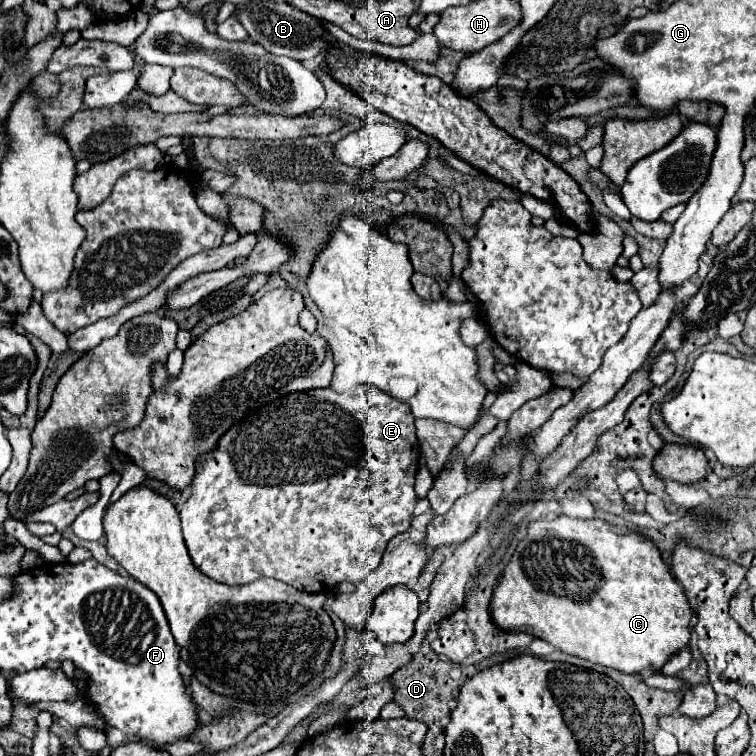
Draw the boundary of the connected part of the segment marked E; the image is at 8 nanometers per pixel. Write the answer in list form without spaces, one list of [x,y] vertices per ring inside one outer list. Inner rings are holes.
[[[361,385],[359,391],[353,391],[353,393],[335,393],[331,387],[299,391],[289,395],[289,399],[269,403],[267,407],[259,409],[255,415],[249,415],[243,423],[231,427],[221,437],[217,449],[203,455],[201,463],[197,463],[197,471],[191,483],[191,497],[183,503],[179,513],[183,539],[189,549],[191,561],[201,573],[227,585],[247,585],[261,577],[275,577],[279,581],[293,585],[299,591],[321,593],[325,589],[337,587],[343,581],[359,583],[381,563],[381,557],[389,539],[407,531],[407,527],[413,521],[413,511],[419,501],[415,495],[413,483],[415,483],[415,473],[419,471],[419,459],[421,459],[413,421],[415,417],[411,415],[411,409],[405,403],[401,403],[399,399],[391,399],[375,385]]]

